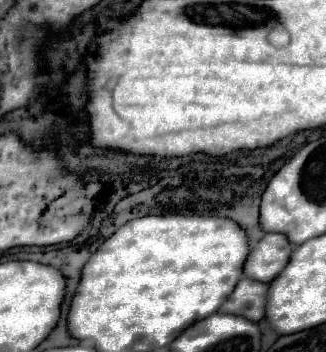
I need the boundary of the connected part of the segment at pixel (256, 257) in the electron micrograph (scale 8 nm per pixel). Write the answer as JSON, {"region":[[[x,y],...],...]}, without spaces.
{"region":[[[264,234],[264,238],[252,246],[246,258],[246,278],[258,282],[272,282],[288,264],[294,246],[282,234]]]}

